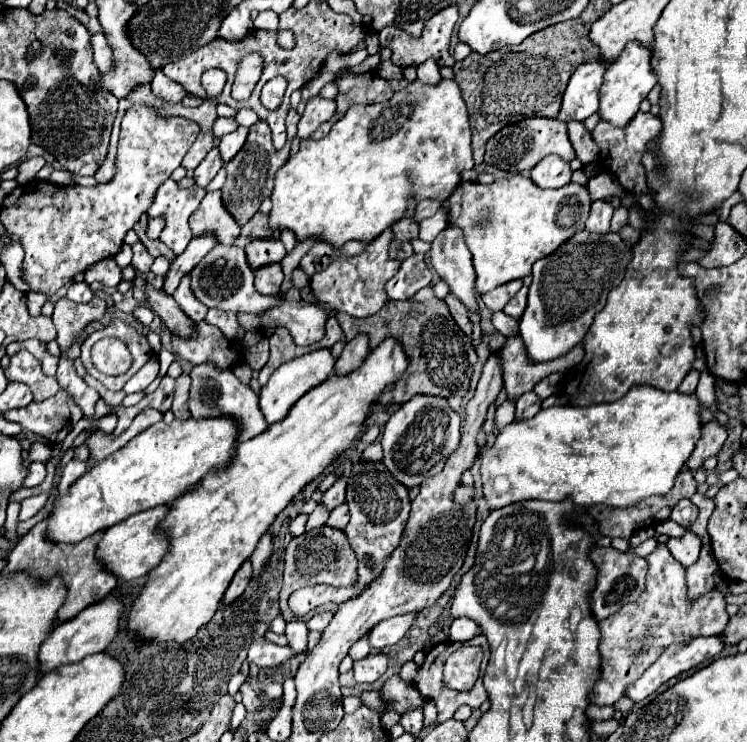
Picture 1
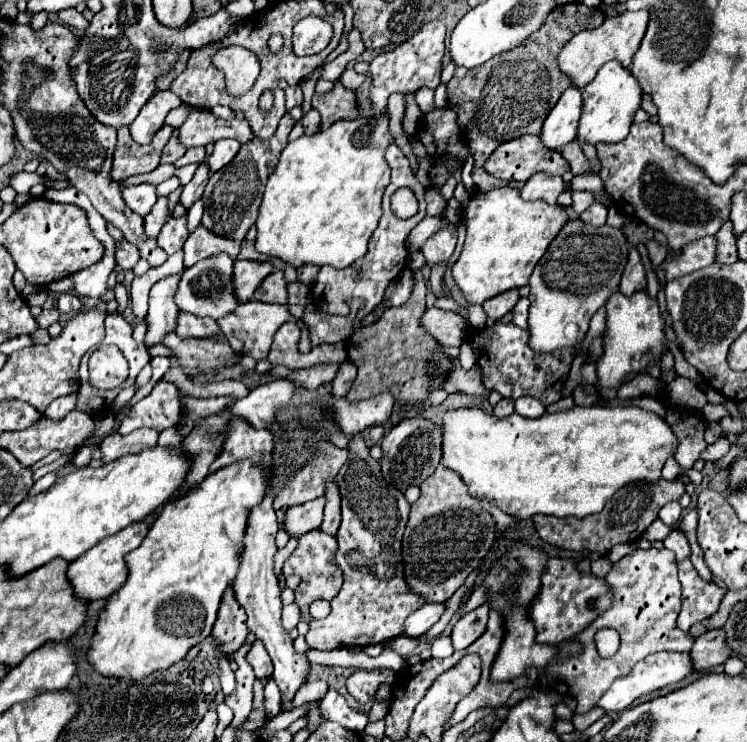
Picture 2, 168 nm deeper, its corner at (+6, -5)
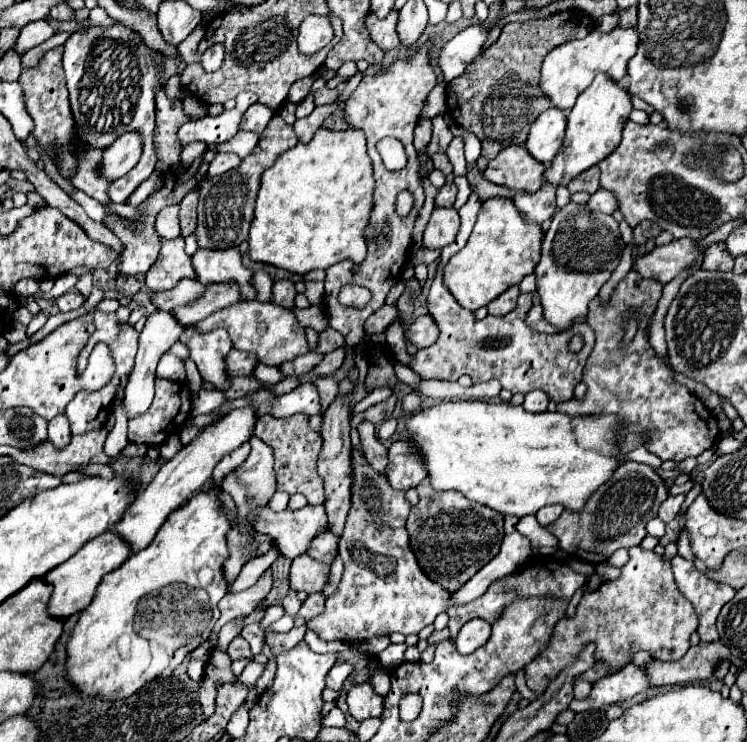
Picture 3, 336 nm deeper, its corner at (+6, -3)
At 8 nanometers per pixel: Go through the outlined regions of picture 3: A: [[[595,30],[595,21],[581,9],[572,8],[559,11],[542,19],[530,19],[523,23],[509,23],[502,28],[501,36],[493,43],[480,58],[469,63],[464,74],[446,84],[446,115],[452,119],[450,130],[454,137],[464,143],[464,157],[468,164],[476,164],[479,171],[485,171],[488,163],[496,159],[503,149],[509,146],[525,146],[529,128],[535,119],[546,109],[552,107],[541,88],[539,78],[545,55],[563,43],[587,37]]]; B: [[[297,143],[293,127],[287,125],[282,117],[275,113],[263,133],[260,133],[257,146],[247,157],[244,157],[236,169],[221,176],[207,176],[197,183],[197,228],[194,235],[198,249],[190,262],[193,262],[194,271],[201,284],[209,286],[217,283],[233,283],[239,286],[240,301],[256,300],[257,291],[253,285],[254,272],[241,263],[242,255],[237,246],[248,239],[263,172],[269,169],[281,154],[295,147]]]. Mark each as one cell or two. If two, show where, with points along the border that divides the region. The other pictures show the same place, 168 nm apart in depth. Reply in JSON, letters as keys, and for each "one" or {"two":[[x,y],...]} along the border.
{"A":{"two":[[453,123],[470,130],[479,139],[481,148],[476,163]]},"B":{"two":[[198,248],[217,249],[236,248]]}}

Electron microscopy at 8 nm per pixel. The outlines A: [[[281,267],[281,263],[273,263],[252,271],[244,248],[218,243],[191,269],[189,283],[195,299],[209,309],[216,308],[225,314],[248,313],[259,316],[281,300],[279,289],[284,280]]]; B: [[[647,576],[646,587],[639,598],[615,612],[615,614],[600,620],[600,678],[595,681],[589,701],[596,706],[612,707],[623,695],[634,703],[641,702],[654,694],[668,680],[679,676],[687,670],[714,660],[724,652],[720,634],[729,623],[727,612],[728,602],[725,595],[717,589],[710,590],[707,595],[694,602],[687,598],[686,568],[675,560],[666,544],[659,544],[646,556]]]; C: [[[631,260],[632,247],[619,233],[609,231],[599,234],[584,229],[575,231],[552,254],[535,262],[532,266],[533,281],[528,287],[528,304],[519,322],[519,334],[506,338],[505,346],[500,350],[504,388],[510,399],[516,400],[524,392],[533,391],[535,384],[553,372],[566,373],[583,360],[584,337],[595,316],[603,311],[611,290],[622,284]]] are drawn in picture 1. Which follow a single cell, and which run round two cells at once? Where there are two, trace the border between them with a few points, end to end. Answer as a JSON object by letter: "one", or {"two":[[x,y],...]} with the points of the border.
{"A":{"two":[[254,271],[253,284],[259,292],[264,295],[280,295]]},"B":{"two":[[719,635],[697,636],[689,640],[671,643],[624,690],[624,694]]},"C":{"two":[[517,335],[523,343],[527,357],[532,362],[542,362],[557,358],[582,341]]}}

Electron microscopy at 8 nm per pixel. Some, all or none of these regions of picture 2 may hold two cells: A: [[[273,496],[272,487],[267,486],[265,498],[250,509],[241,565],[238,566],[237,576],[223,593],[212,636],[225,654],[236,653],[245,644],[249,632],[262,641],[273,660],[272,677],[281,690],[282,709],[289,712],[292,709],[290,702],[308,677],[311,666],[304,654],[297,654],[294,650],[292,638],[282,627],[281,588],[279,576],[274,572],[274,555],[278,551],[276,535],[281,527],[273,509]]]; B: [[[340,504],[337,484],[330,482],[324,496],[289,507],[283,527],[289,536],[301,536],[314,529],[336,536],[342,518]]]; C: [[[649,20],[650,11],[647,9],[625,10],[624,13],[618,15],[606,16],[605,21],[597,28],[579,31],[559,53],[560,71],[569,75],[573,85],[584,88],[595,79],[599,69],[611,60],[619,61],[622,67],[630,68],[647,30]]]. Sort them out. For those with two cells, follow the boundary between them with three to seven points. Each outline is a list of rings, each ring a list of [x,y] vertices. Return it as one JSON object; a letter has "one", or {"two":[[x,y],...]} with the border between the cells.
{"A":{"two":[[230,585],[232,586],[234,598],[245,611],[245,624],[249,631]]},"B":{"two":[[324,495],[325,504],[319,525],[320,528]]},"C":"one"}

